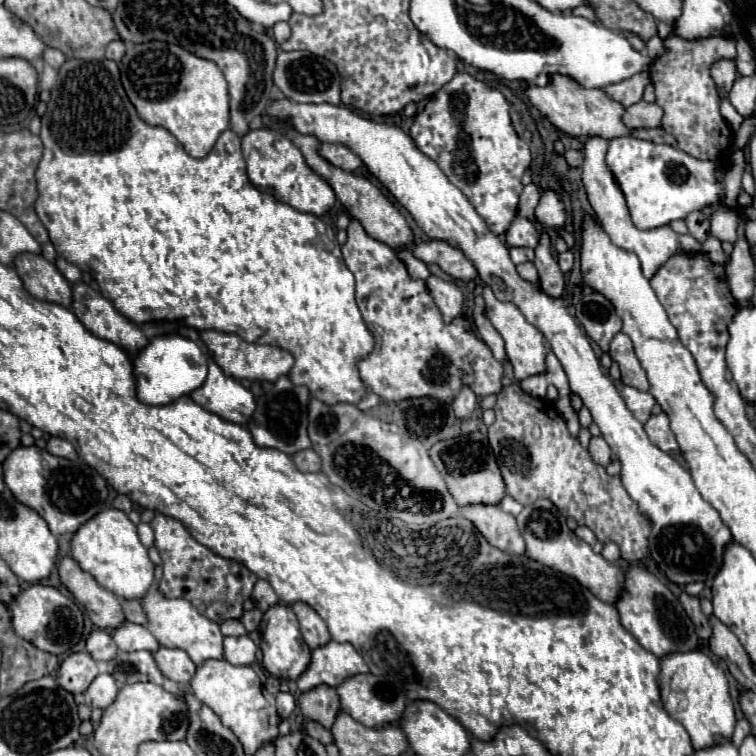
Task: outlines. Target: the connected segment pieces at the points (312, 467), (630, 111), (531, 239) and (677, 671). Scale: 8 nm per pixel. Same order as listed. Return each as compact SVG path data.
M313 449L299 451L293 455L293 463L299 467L299 471L309 473L309 471L319 471L321 469L321 459Z
M639 101L639 103L625 109L623 123L631 129L639 129L639 127L649 129L649 127L659 127L661 117L663 117L663 109L657 103Z
M519 215L511 223L511 227L507 229L505 237L507 237L507 243L511 247L531 247L531 249L535 249L537 243L539 243L537 227L531 221L527 221L527 219L519 217Z
M685 651L685 653L669 653L661 657L661 701L665 709L677 719L689 733L695 749L705 749L713 745L715 735L723 735L731 739L735 727L735 707L729 695L725 673L707 657L705 651Z

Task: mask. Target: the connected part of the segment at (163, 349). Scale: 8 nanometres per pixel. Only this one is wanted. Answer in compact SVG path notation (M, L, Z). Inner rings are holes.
M155 335L149 339L147 347L137 351L133 357L135 363L135 383L139 383L139 399L147 405L167 405L175 399L189 395L203 385L207 377L207 353L201 351L197 343L179 335Z

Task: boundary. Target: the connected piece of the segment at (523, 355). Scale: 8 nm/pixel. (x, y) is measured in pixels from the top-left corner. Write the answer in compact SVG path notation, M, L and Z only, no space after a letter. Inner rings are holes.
M485 287L485 291L483 291L483 299L485 299L485 311L487 311L491 325L499 331L499 335L505 341L505 353L507 353L509 363L513 365L515 381L521 381L535 373L543 373L545 371L545 341L543 341L543 335L539 333L539 329L535 325L531 325L513 303L497 301L497 297L493 295L493 291L489 287Z

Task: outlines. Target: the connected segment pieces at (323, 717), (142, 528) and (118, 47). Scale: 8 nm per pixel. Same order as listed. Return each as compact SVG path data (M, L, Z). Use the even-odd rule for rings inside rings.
M319 685L319 687L313 687L311 691L301 693L299 707L305 717L321 723L327 729L333 725L339 709L341 709L335 687L327 687L327 685Z
M139 523L139 525L137 525L137 531L139 531L141 543L143 543L147 549L153 547L153 529L151 529L147 523Z
M111 41L111 43L107 45L107 53L105 53L107 59L121 61L123 55L125 55L125 43L123 43L123 41Z

